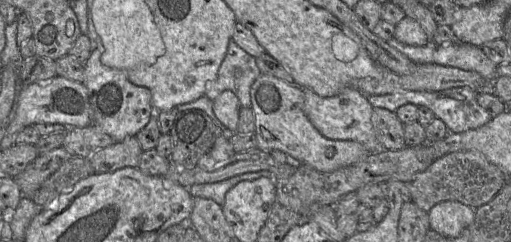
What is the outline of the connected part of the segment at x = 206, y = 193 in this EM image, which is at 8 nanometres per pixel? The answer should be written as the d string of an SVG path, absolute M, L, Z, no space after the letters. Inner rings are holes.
M256 171L236 175L216 183L195 184L186 188L192 197L212 199L220 206L223 206L225 202L225 195L233 186L241 181L254 180L260 177L268 177L274 182L274 184L278 179L269 171Z

